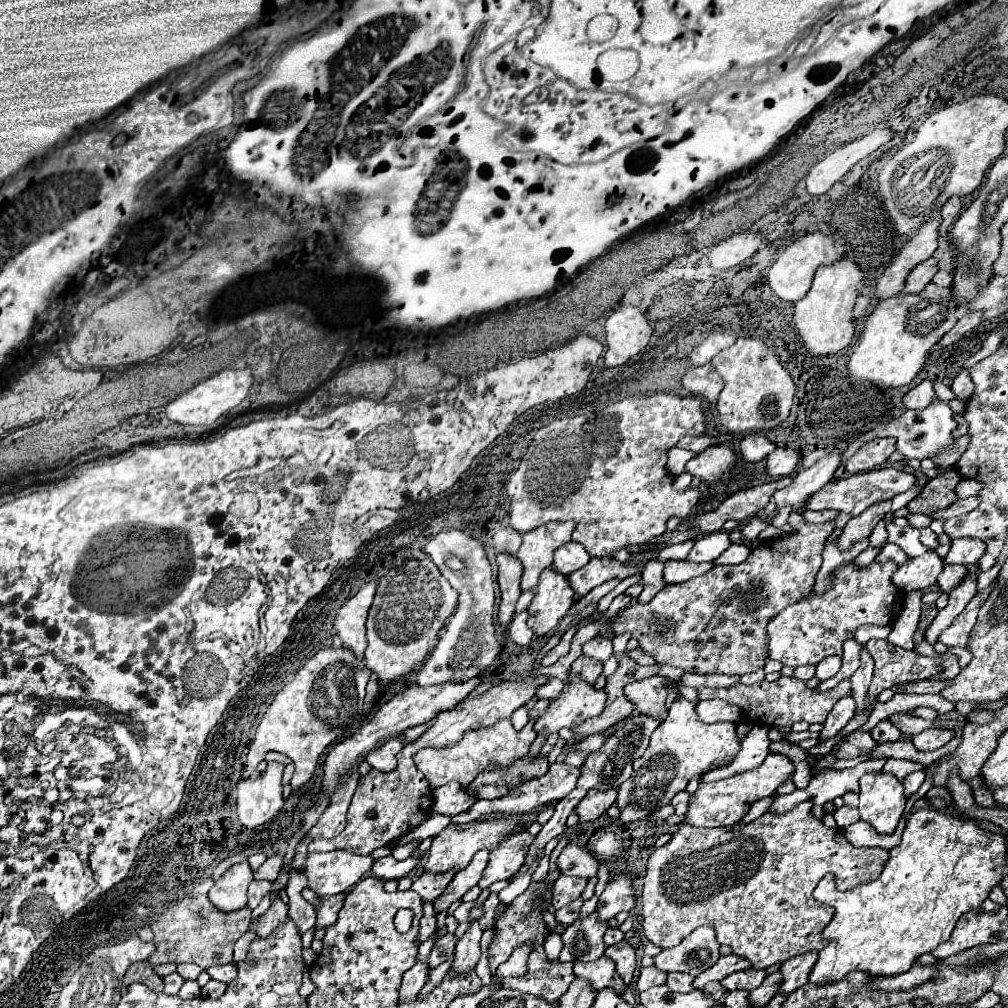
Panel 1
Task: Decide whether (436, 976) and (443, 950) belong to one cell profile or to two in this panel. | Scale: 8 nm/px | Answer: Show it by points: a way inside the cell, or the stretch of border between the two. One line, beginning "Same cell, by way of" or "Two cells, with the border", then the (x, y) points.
Two cells, with the border (429, 971), (434, 970), (434, 968), (446, 962), (453, 956)

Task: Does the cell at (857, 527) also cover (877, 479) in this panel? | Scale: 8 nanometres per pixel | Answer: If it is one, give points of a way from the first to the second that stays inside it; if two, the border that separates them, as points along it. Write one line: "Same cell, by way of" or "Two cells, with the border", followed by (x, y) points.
Two cells, with the border (853, 517), (861, 514), (874, 504), (886, 500), (891, 501)

